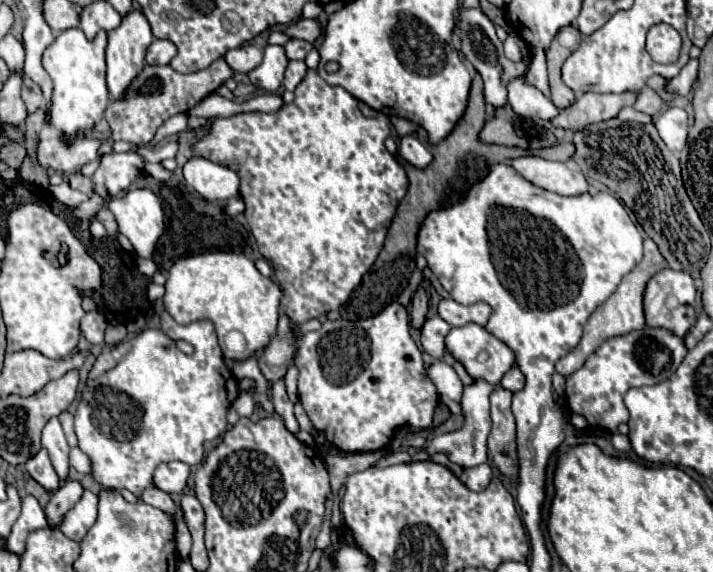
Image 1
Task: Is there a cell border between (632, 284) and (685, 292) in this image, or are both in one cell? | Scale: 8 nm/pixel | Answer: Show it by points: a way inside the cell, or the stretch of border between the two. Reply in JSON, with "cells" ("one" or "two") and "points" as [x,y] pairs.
{"cells":"two","points":[[647,325],[644,314],[644,294],[646,286],[648,285],[648,282],[658,272],[660,272],[660,270],[664,270],[664,268],[667,267]]}

